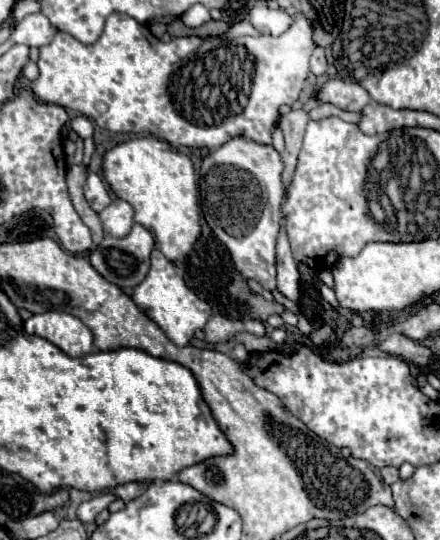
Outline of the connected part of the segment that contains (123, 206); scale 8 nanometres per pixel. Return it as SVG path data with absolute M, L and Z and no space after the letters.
M114 199L106 209L100 211L100 219L108 235L124 237L134 225L134 211L126 201Z

